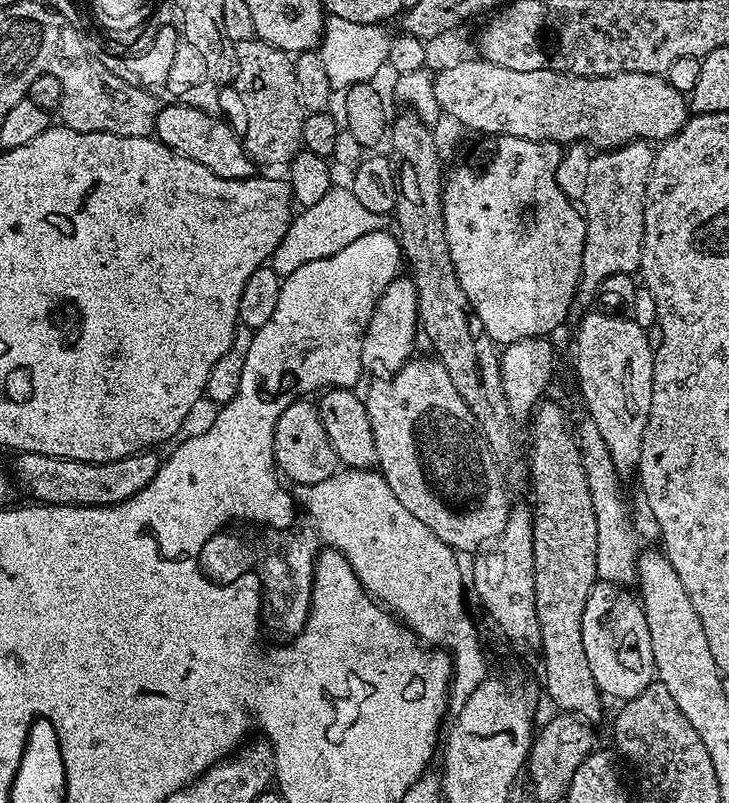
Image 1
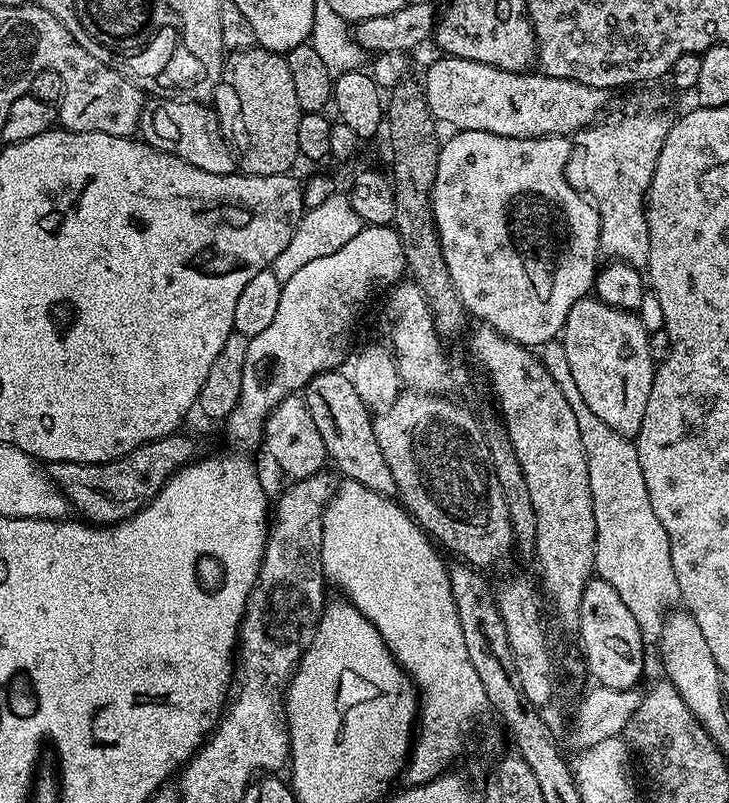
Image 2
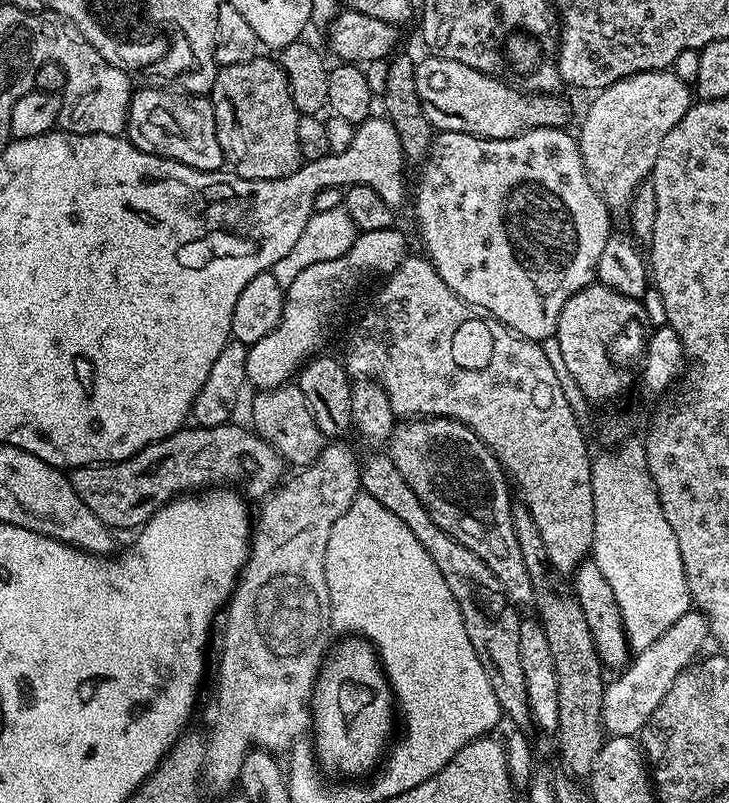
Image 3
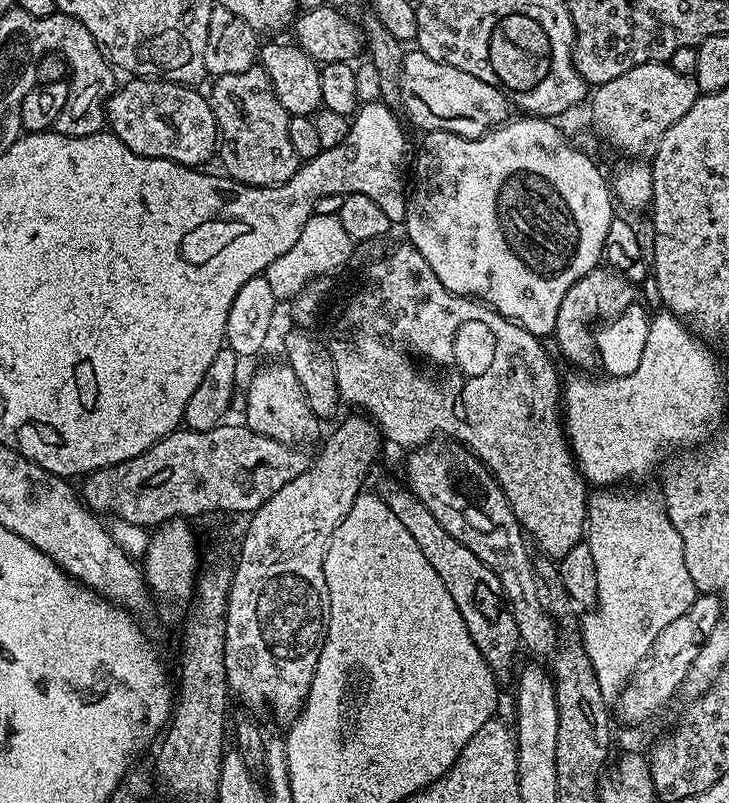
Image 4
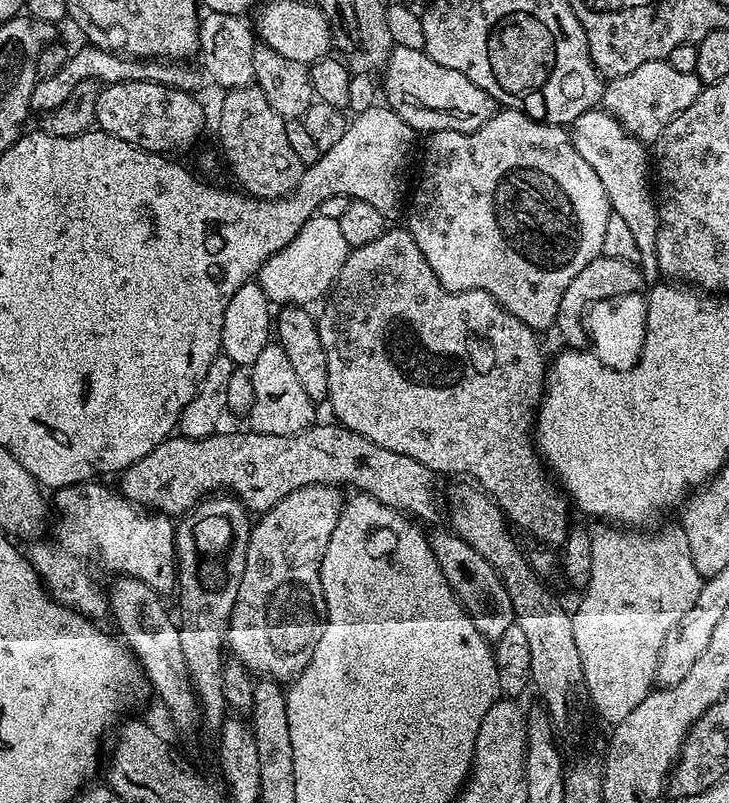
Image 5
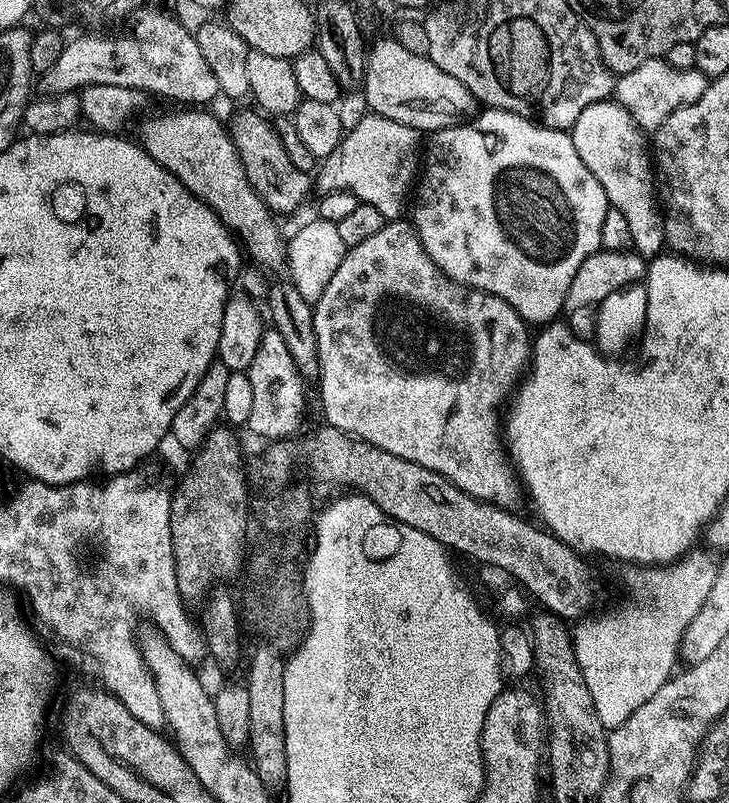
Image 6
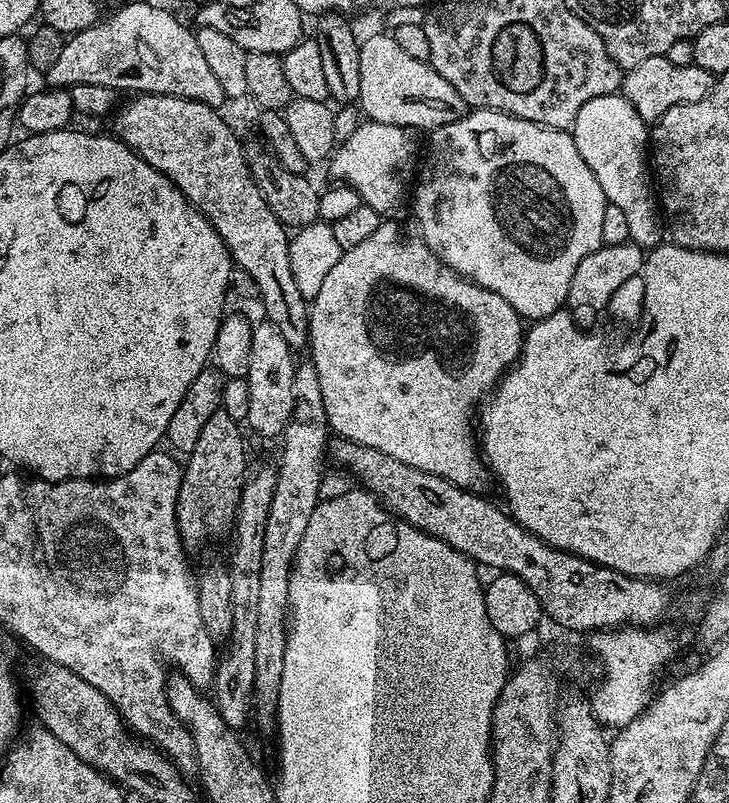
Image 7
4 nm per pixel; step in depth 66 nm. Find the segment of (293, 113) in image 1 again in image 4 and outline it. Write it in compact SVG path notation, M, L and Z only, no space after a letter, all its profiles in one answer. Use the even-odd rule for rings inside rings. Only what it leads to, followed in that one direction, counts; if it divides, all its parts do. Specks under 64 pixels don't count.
M263 68L242 70L242 74L215 77L210 91L210 103L216 115L216 127L222 137L219 159L224 159L223 171L233 180L250 186L278 186L284 184L302 163L290 142L289 114L278 102L274 86Z

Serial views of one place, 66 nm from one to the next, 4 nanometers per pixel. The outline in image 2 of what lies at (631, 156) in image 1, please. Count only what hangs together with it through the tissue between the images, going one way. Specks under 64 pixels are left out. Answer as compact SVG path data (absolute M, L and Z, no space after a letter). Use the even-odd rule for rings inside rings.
M646 92L641 98L626 105L621 112L609 111L599 122L581 128L571 137L572 153L564 171L570 186L574 186L596 207L600 219L599 255L608 256L604 258L609 261L629 264L641 270L647 269L650 258L650 230L646 211L648 187L654 178L654 166L658 166L658 154L662 154L662 142L666 142L666 134L672 129L674 119L673 113L661 108L663 104L662 97Z

